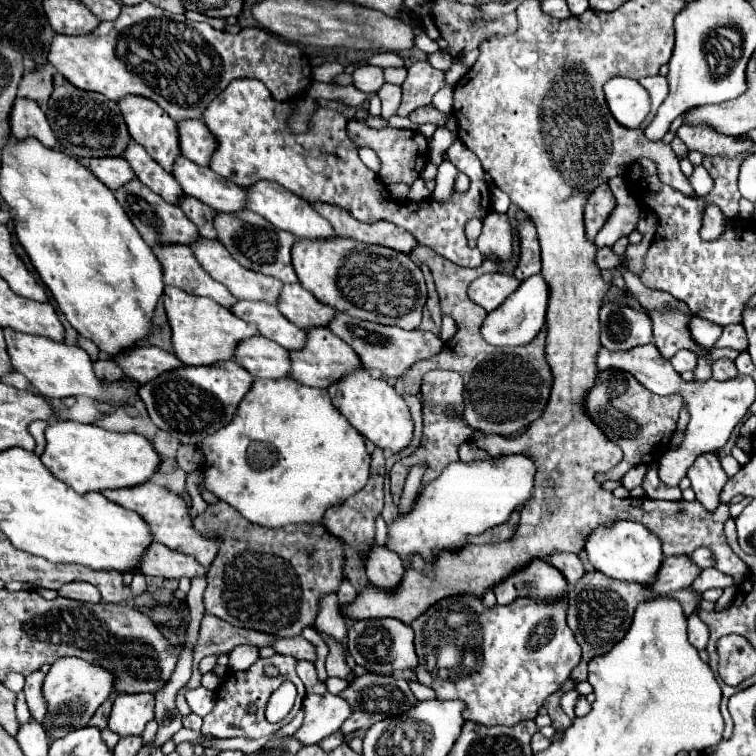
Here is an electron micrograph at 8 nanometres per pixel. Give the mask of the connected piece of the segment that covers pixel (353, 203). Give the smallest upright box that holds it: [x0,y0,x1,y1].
[202,79,490,267]

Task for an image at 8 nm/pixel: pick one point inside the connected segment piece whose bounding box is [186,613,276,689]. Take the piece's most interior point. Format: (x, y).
(216, 637)

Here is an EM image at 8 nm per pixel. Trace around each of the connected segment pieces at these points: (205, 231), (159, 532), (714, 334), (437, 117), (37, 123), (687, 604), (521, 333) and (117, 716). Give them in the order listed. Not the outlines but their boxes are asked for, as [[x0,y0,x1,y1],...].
[[180,195,216,239],[102,481,216,567],[690,317,722,349],[408,107,448,125],[10,97,56,147],[668,589,698,615],[480,275,548,347],[108,693,154,737]]

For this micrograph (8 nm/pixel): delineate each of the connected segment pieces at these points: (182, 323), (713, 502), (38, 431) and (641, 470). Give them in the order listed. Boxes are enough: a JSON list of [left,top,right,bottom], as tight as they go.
[[164,285,258,365],[688,453,728,511],[28,421,48,456],[620,465,646,489]]

